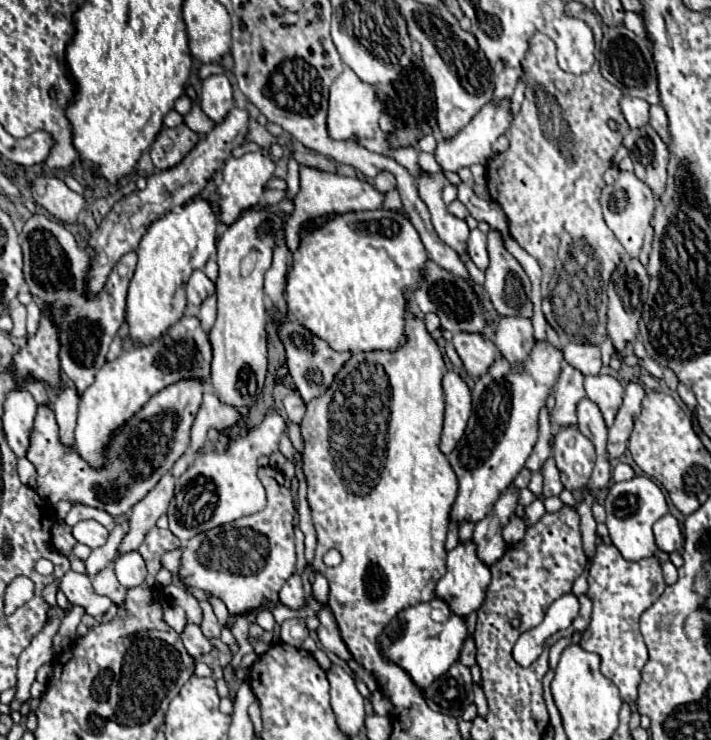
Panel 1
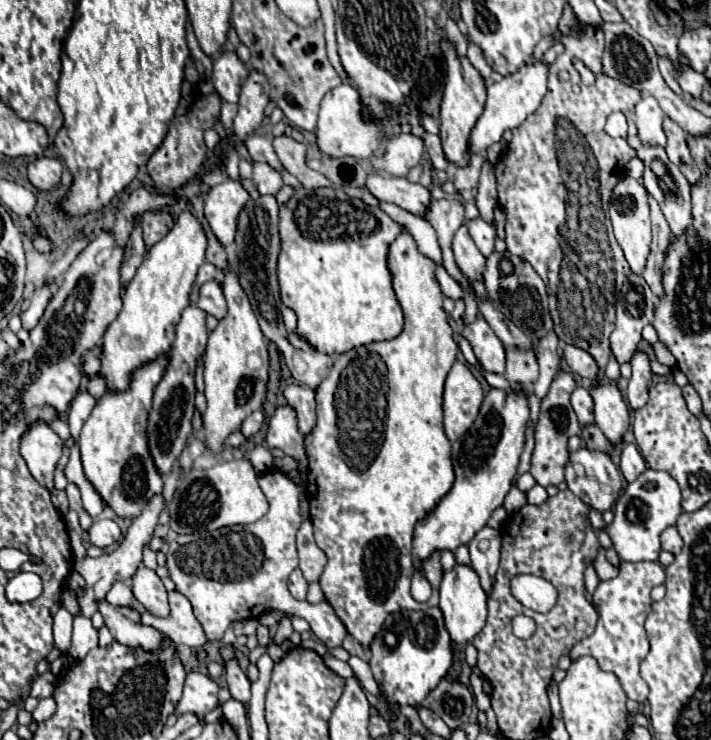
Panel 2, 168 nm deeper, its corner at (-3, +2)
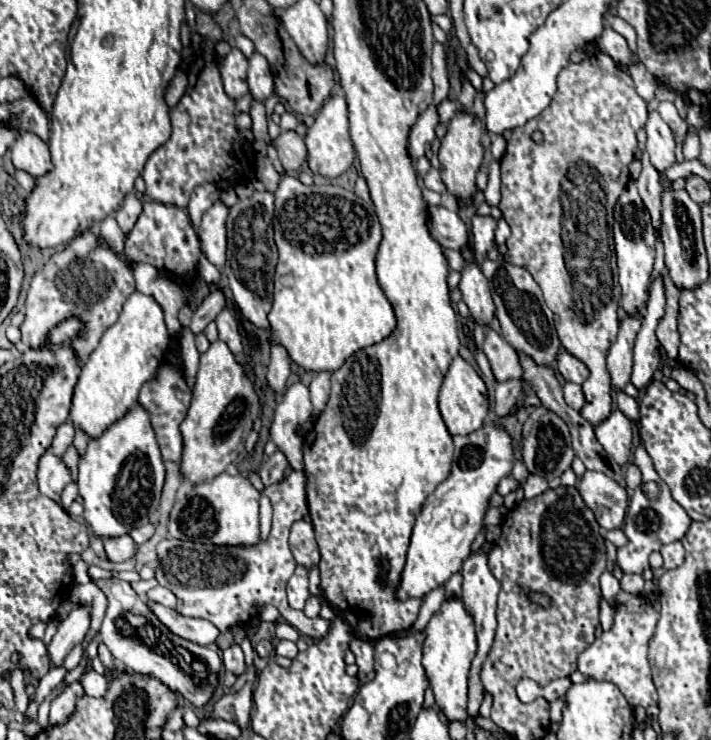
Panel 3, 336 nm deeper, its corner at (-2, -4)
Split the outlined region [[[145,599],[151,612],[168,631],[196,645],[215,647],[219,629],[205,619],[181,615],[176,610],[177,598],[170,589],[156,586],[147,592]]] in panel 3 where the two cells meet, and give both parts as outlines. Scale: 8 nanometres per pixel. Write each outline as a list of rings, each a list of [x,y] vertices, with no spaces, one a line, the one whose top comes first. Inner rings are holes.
[[[156,586],[154,589],[150,589],[150,591],[147,592],[145,599],[159,602],[159,604],[163,604],[164,607],[176,608],[177,606],[175,594],[172,593],[170,589],[167,589],[167,587]]]
[[[148,599],[146,602],[155,617],[174,635],[192,641],[196,645],[215,647],[215,640],[220,632],[210,621],[183,616],[176,608],[164,607],[159,602]]]

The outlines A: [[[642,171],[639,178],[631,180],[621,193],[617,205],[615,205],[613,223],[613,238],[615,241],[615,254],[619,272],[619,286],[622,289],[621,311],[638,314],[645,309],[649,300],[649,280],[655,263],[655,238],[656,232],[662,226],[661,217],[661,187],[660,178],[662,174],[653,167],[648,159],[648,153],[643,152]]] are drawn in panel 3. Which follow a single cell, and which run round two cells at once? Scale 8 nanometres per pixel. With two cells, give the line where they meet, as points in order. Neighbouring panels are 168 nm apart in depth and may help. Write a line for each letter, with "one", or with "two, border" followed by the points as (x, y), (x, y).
A: two, border (634, 182), (636, 190), (648, 212), (652, 229), (655, 232)

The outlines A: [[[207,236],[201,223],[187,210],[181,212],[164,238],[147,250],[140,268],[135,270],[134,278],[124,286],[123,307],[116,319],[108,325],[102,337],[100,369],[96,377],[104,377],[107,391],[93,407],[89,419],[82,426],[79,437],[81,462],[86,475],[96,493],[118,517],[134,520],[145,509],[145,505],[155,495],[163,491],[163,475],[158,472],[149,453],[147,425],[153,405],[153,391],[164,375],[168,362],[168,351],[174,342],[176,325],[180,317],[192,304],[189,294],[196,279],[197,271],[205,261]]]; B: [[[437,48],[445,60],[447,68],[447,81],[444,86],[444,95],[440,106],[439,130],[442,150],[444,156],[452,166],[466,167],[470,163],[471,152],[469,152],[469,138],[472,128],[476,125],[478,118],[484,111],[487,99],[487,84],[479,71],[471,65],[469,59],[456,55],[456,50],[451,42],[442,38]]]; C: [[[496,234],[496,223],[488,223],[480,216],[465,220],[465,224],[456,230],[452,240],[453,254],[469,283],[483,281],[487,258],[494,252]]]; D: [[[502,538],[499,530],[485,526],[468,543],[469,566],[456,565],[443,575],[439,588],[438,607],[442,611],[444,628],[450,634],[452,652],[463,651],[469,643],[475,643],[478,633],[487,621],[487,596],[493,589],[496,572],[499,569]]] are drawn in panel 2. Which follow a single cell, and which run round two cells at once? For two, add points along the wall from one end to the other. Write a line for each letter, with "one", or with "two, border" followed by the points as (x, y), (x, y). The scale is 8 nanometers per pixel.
A: two, border (167, 354), (161, 354), (142, 364), (131, 375), (129, 386), (125, 390), (107, 391)
B: one
C: two, border (464, 225), (473, 243), (486, 258)
D: two, border (469, 566), (477, 575), (479, 585), (487, 595)

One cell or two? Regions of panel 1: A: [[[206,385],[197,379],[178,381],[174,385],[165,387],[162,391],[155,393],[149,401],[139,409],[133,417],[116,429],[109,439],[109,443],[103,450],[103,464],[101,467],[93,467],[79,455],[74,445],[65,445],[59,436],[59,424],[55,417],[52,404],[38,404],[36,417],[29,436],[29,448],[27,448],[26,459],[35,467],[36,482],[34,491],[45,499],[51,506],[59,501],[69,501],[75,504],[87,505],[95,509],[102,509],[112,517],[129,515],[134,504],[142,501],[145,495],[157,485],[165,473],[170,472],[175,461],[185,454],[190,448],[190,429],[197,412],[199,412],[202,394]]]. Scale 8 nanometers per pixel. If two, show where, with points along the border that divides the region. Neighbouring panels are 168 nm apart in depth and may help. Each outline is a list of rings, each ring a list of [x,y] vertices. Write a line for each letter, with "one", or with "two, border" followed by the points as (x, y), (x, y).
A: one

